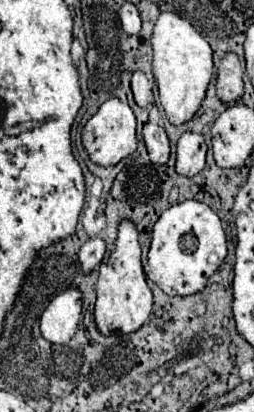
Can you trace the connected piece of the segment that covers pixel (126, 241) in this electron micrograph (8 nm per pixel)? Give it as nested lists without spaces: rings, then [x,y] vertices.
[[[122,219],[118,227],[118,239],[116,247],[110,253],[110,259],[100,265],[98,273],[98,283],[96,283],[96,325],[98,329],[108,335],[108,333],[134,333],[138,331],[152,315],[152,291],[146,283],[146,275],[142,271],[142,251],[140,251],[140,241],[138,241],[138,229],[132,223],[132,219]]]

